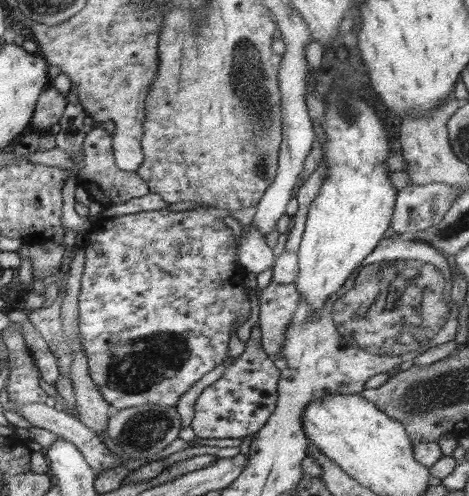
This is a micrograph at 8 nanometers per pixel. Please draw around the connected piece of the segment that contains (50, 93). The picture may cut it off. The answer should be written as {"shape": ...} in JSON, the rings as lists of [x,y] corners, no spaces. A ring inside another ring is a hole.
{"shape":[[[48,87],[40,94],[39,104],[36,105],[35,116],[32,117],[33,130],[49,131],[53,124],[64,114],[67,98],[56,89]]]}

